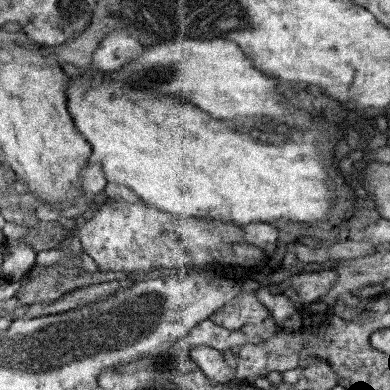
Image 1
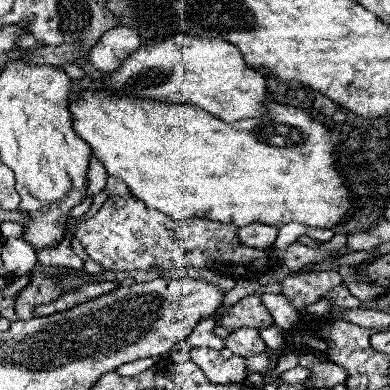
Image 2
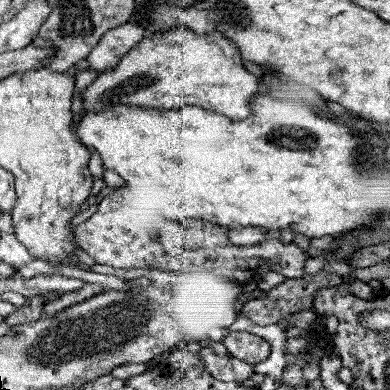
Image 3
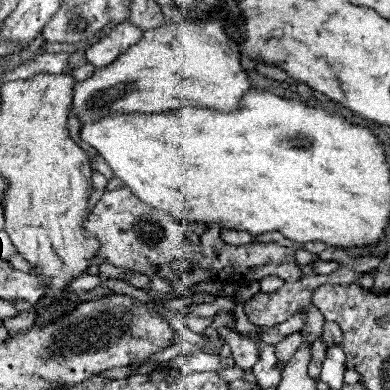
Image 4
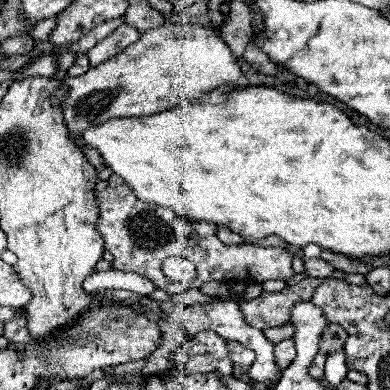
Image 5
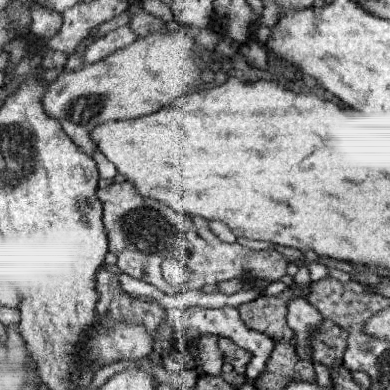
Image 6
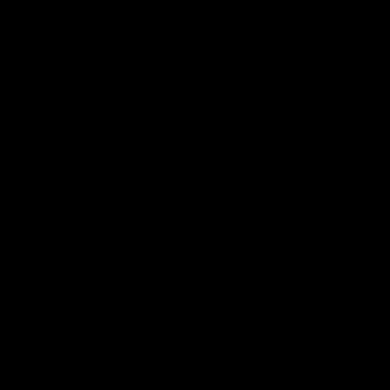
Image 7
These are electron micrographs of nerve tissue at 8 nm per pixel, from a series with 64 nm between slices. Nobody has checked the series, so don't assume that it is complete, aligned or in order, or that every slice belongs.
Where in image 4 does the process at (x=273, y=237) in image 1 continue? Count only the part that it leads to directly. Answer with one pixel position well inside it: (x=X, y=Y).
(x=235, y=238)

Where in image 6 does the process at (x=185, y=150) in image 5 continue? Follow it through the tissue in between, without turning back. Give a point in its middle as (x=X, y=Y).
(x=279, y=166)

